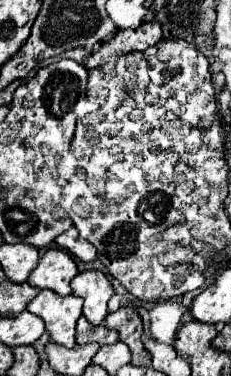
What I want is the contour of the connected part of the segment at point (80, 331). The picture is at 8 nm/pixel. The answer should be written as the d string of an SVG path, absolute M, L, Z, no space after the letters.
M105 325L77 327L77 343L85 345L85 343L93 343L93 341L97 341L99 345L107 345L107 343L119 341L119 335L117 335L117 331L107 329Z

